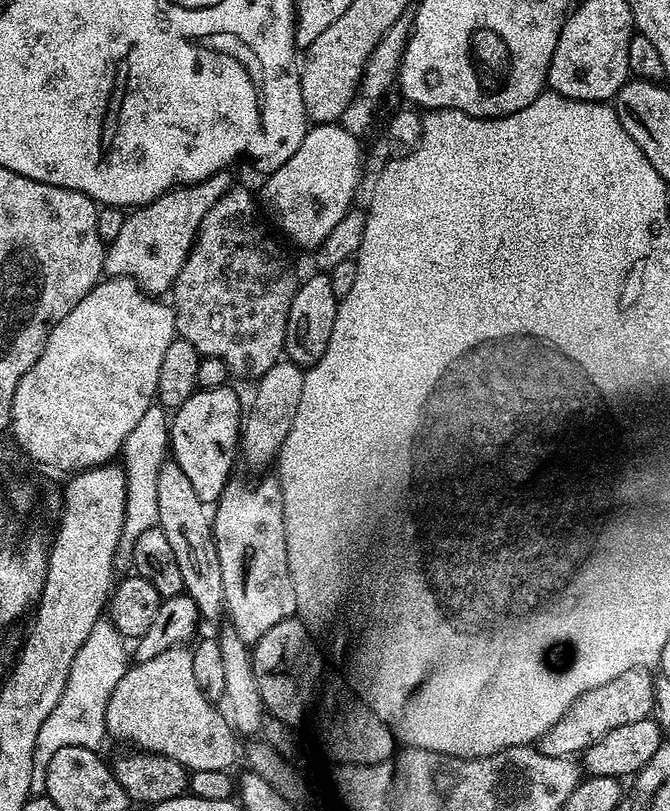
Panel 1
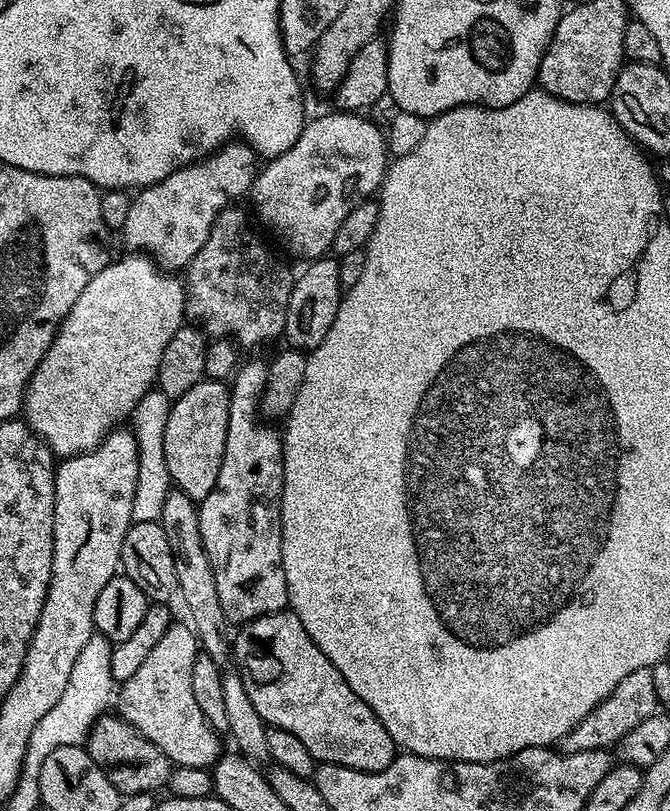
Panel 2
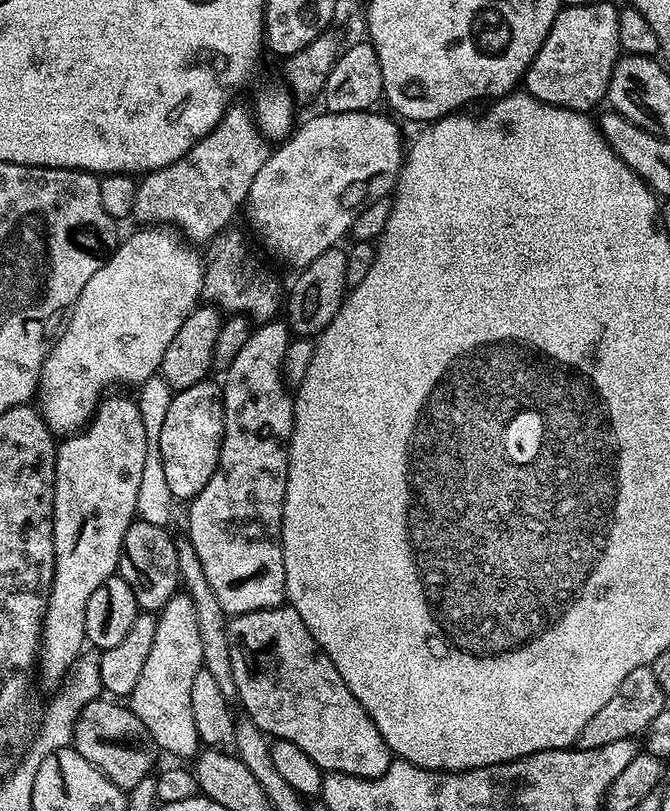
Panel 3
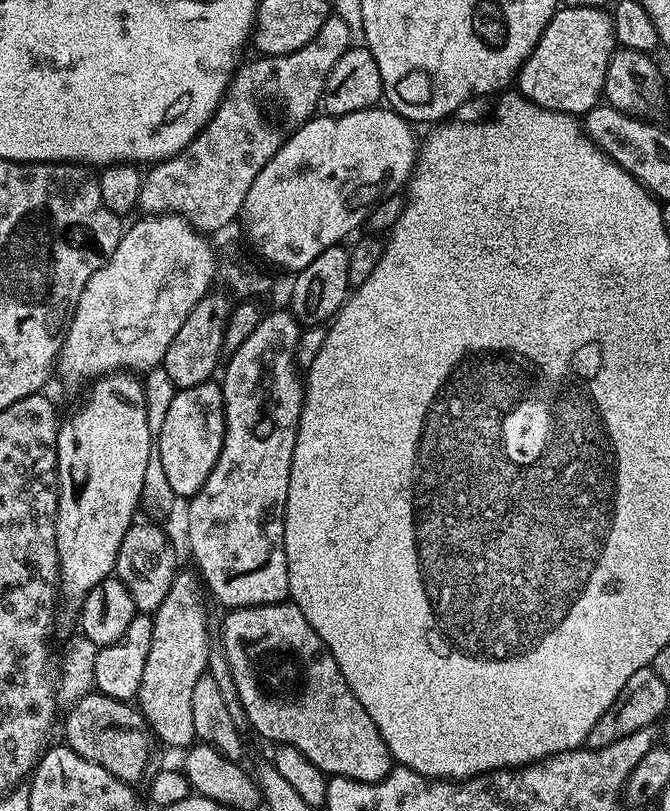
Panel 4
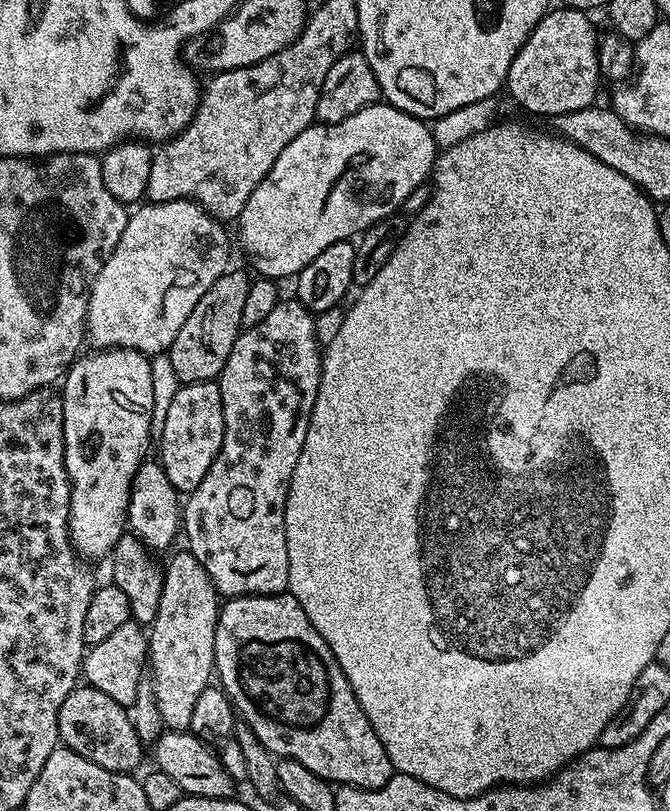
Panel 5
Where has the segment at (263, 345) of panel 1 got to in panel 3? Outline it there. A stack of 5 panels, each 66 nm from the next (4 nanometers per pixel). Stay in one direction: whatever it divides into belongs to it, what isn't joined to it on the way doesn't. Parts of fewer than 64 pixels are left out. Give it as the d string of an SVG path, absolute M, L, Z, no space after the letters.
M231 232L217 236L207 245L203 299L224 314L247 314L256 322L277 319L279 312L276 311L282 308L279 278L262 261L252 257L242 233Z

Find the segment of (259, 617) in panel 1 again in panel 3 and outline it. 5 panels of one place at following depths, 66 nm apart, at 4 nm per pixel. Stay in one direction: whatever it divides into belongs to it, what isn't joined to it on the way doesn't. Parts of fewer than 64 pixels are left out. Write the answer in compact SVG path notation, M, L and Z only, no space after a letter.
M277 318L261 323L253 327L248 334L248 341L238 350L238 358L230 362L230 366L223 373L222 391L224 394L224 437L220 447L218 466L206 482L206 486L187 505L188 508L188 532L186 538L194 546L194 554L198 554L198 562L202 562L202 570L206 570L206 582L210 582L210 590L218 598L218 606L222 606L225 616L231 618L241 616L247 612L257 612L267 608L278 608L286 600L286 566L282 554L282 542L280 531L282 530L282 518L284 517L284 499L286 498L286 478L288 477L288 443L292 437L292 419L294 418L294 396L289 385L285 381L284 359L287 357L287 348L290 343L290 329L283 319Z

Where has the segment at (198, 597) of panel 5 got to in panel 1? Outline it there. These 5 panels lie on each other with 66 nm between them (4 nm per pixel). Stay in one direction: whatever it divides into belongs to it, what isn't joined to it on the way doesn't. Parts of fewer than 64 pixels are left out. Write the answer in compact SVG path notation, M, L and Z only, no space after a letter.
M177 646L162 650L154 658L146 658L133 663L122 674L118 686L108 699L104 727L107 735L116 740L125 740L125 745L135 746L142 752L157 752L159 756L174 758L183 768L192 772L198 770L218 770L228 772L231 764L238 760L238 737L226 726L219 707L198 690L194 682L194 658L188 646Z

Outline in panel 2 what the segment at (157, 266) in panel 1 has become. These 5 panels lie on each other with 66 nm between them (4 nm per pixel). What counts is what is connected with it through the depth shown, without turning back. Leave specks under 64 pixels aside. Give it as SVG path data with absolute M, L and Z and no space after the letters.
M229 142L224 147L216 149L211 156L205 156L195 164L187 164L184 168L174 170L174 174L162 178L162 182L154 182L149 188L139 189L132 196L130 215L126 217L126 226L122 229L125 242L132 247L129 249L147 254L169 274L187 269L189 262L198 254L198 250L206 246L206 238L210 238L210 230L220 211L229 207L230 202L239 201L236 199L251 189L257 171L258 157L252 151L252 147L243 142Z

